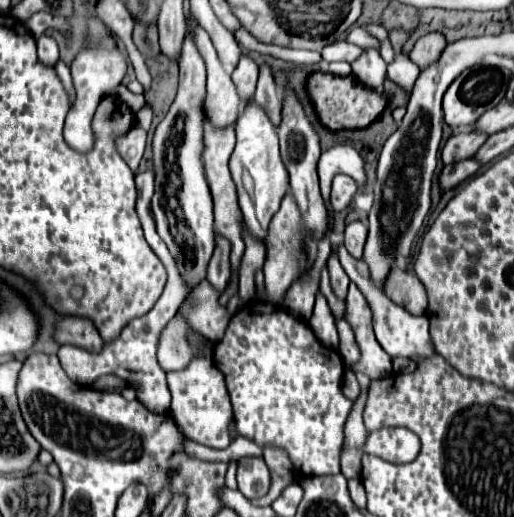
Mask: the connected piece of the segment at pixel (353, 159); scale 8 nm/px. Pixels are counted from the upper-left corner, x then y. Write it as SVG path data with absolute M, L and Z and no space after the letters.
M335 145L327 151L323 151L319 165L319 181L321 181L321 195L325 199L327 210L333 214L333 208L330 203L331 179L337 173L345 173L357 181L357 185L365 187L367 185L367 173L365 173L365 161L357 153L355 147L351 145Z

